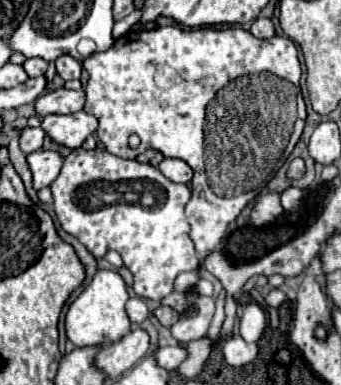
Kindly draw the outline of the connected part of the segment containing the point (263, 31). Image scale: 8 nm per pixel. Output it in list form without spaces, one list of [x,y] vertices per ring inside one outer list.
[[[264,17],[264,19],[256,19],[250,27],[250,33],[258,39],[268,39],[268,37],[274,37],[274,23],[272,19]]]

